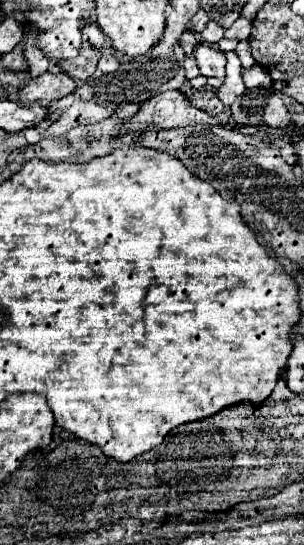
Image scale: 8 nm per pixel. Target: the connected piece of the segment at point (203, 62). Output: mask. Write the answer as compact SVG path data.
M199 44L195 46L193 56L203 76L215 76L219 80L225 80L225 54L221 50L215 50L207 44Z

